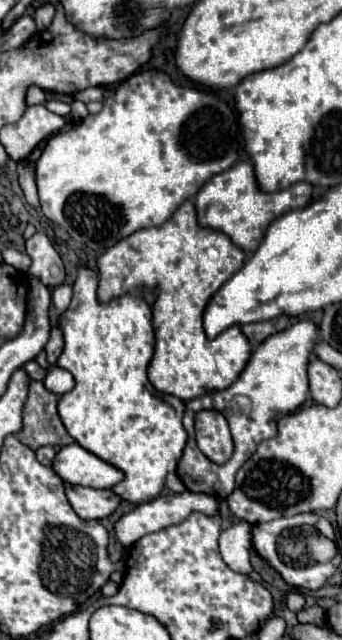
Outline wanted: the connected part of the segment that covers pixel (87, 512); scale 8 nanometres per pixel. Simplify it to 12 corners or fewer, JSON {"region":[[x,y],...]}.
{"region":[[66,483],[66,495],[84,521],[104,519],[120,505],[110,489]]}

